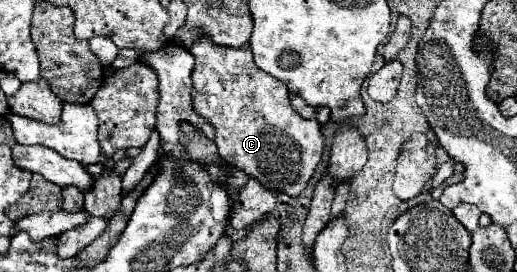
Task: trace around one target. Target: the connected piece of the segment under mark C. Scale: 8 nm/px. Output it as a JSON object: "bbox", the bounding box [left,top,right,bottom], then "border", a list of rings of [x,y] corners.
{"bbox":[190,36,324,196],"border":[[[202,36],[202,40],[190,46],[190,52],[196,58],[196,66],[192,70],[192,108],[202,114],[208,124],[212,124],[216,132],[214,142],[220,156],[236,164],[248,176],[258,178],[266,188],[284,192],[288,196],[298,196],[306,188],[314,168],[322,158],[324,136],[320,132],[318,120],[306,120],[290,106],[288,88],[254,64],[248,44],[242,48],[226,48]]]}

